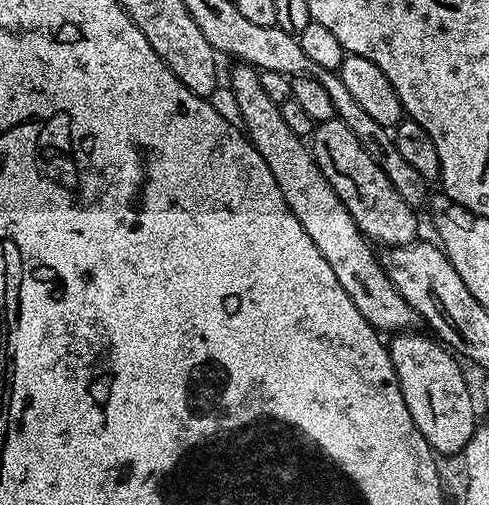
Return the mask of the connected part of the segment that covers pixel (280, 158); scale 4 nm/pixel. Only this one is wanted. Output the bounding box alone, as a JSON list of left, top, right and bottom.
[229,65,417,333]

